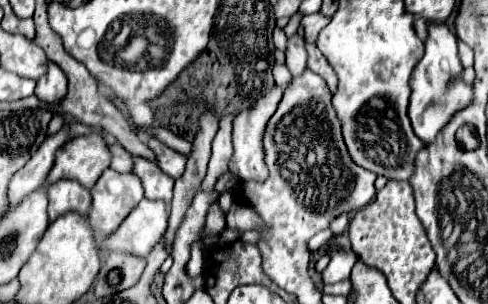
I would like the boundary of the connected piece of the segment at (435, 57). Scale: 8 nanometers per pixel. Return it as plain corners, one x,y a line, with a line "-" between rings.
428,25
426,53
412,71
410,81
410,105
408,117
412,121
412,129
416,137
420,137
426,145
430,145
436,135
448,125
448,121
466,105
472,103
472,87
462,81
462,63
458,59
458,39
446,25

